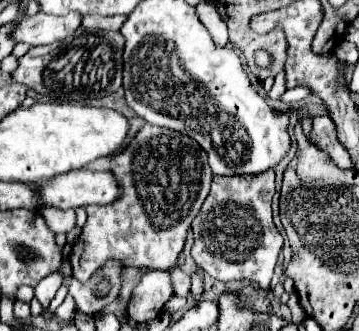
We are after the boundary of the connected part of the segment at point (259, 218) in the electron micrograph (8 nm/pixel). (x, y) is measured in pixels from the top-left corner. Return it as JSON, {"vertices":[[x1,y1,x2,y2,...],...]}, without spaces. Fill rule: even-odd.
{"vertices":[[274,169,258,175,234,175,224,179,214,177,210,195,206,197,198,217,192,221,192,257,196,265,218,281,250,279,262,289,268,289,284,243,272,221,272,195]]}

